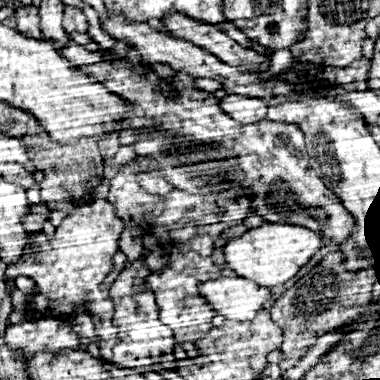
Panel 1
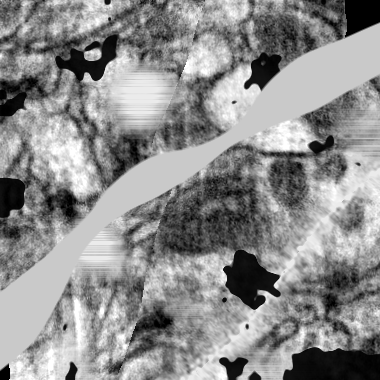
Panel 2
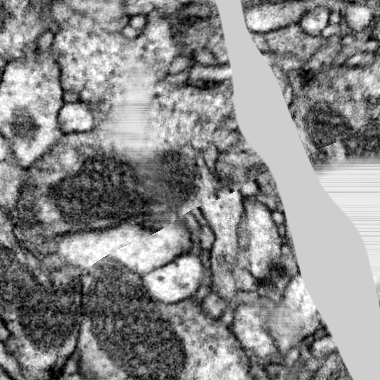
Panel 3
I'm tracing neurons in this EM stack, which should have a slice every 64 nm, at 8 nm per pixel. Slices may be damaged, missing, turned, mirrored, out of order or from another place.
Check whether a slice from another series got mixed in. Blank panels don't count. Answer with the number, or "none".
none

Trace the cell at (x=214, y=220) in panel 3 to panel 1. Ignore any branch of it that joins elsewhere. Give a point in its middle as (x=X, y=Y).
(x=143, y=342)

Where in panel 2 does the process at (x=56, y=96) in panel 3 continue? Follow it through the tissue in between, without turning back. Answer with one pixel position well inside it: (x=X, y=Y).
(x=362, y=235)

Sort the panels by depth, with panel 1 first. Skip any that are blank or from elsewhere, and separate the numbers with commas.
1, 2, 3

